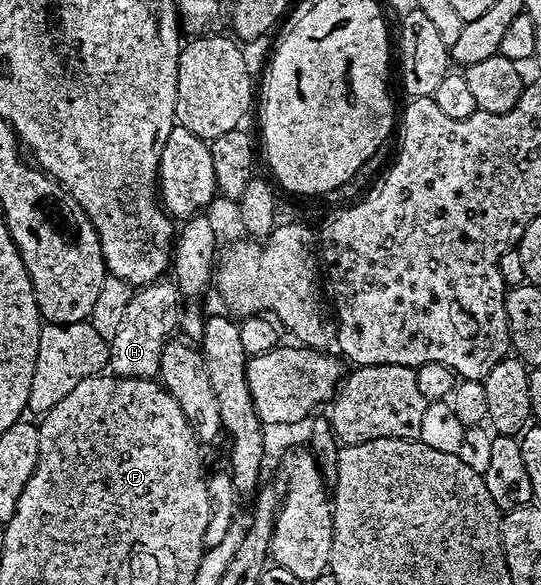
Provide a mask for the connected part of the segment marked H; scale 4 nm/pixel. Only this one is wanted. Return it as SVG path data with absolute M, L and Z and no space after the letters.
M166 279L145 284L130 296L118 330L109 342L109 372L122 378L155 378L161 367L166 342L177 328L180 298L175 287Z

